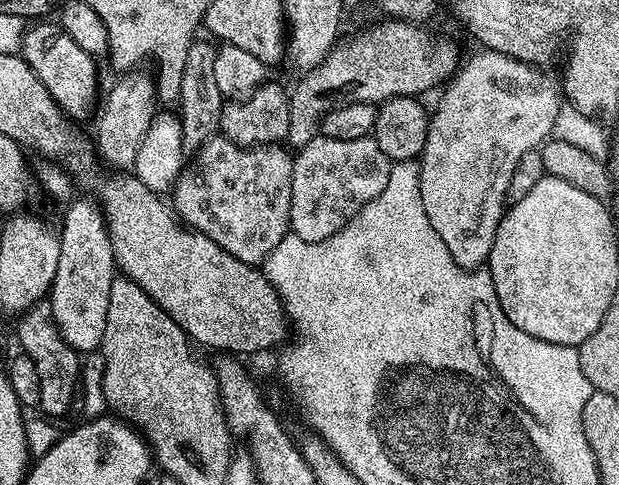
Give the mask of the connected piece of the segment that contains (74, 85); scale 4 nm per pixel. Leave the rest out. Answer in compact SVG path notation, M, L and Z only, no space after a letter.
M28 25L23 32L21 57L27 61L29 68L33 68L33 72L37 72L37 80L41 80L41 84L49 88L49 96L53 96L64 114L76 116L75 114L87 114L91 109L94 111L97 106L95 93L99 90L96 59L81 48L72 36L65 34L62 29L54 28Z

